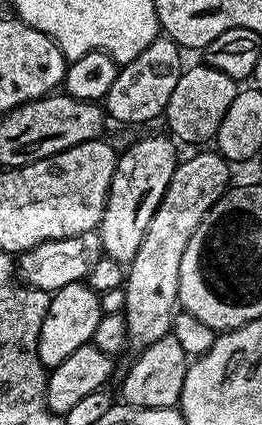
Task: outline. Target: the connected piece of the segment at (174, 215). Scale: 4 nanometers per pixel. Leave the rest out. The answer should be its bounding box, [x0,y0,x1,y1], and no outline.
[123,150,231,350]

